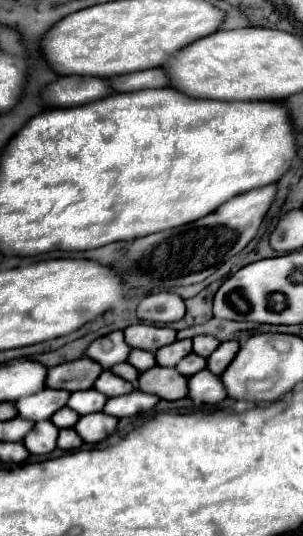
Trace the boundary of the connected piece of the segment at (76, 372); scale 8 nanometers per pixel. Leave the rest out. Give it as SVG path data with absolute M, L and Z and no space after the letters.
M80 357L76 361L68 361L62 365L56 365L48 371L46 387L50 389L68 389L68 391L80 391L80 389L92 389L94 381L102 373L102 365L92 361L90 357Z

